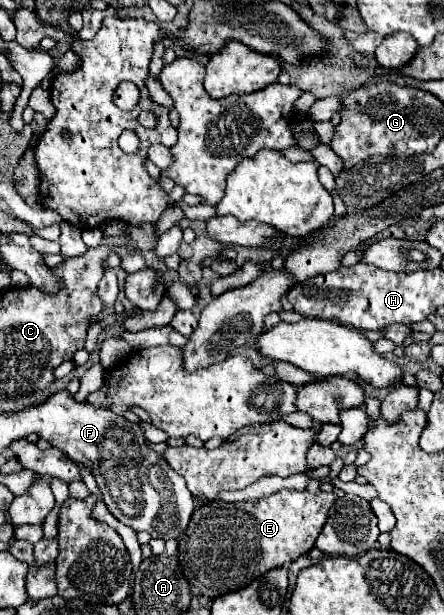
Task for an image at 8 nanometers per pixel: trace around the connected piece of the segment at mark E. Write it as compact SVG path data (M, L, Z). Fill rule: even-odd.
M281 490L269 498L251 502L207 502L193 512L179 542L179 562L185 578L191 580L201 596L215 598L245 588L273 568L289 566L315 546L335 498L333 492L313 496L309 492Z

